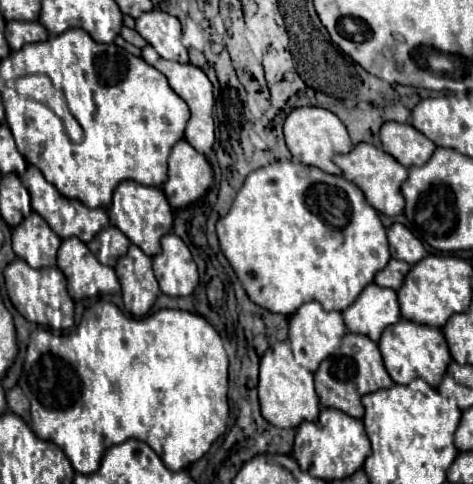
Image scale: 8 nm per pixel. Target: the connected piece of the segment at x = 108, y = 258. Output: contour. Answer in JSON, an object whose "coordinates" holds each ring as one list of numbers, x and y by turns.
{"coordinates":[[114,226,98,232,98,236,94,236,94,240,88,244,90,252,94,252,94,256,98,256,98,260,106,266,116,266,116,260,126,254,128,246,130,240]]}

